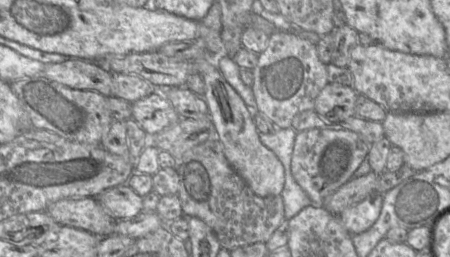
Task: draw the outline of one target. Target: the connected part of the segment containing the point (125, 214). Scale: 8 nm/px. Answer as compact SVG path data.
M127 183L108 188L96 198L104 211L117 221L138 215L143 207L143 197Z

